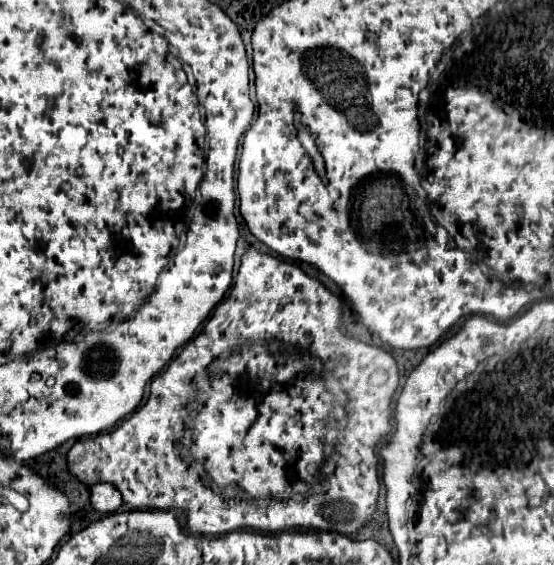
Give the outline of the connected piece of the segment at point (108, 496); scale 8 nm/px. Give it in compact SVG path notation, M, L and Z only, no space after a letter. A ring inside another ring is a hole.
M97 482L91 486L91 504L97 512L109 514L109 512L115 512L117 508L123 506L123 496L115 484Z

